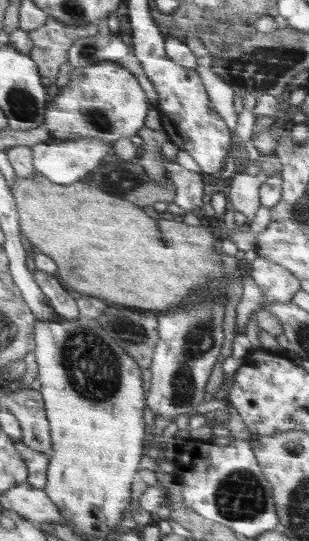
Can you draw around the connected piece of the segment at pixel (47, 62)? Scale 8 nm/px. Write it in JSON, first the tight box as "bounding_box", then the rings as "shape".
{"bounding_box":[28,17,98,81],"shape":[[[49,17],[43,26],[28,33],[33,43],[28,54],[38,63],[42,76],[54,81],[61,64],[68,62],[68,50],[75,40],[95,36],[98,28],[96,23],[76,27]]]}

